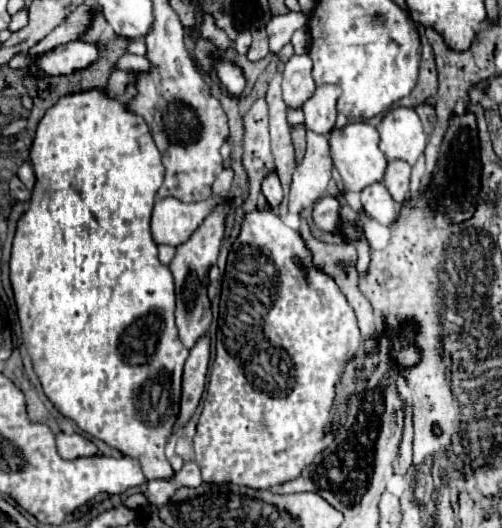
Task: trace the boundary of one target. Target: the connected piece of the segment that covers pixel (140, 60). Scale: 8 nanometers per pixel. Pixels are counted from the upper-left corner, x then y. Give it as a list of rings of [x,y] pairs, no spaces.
[[[125,54],[117,60],[117,70],[133,72],[133,70],[151,70],[151,64],[147,62],[145,56],[135,56],[135,54]]]

